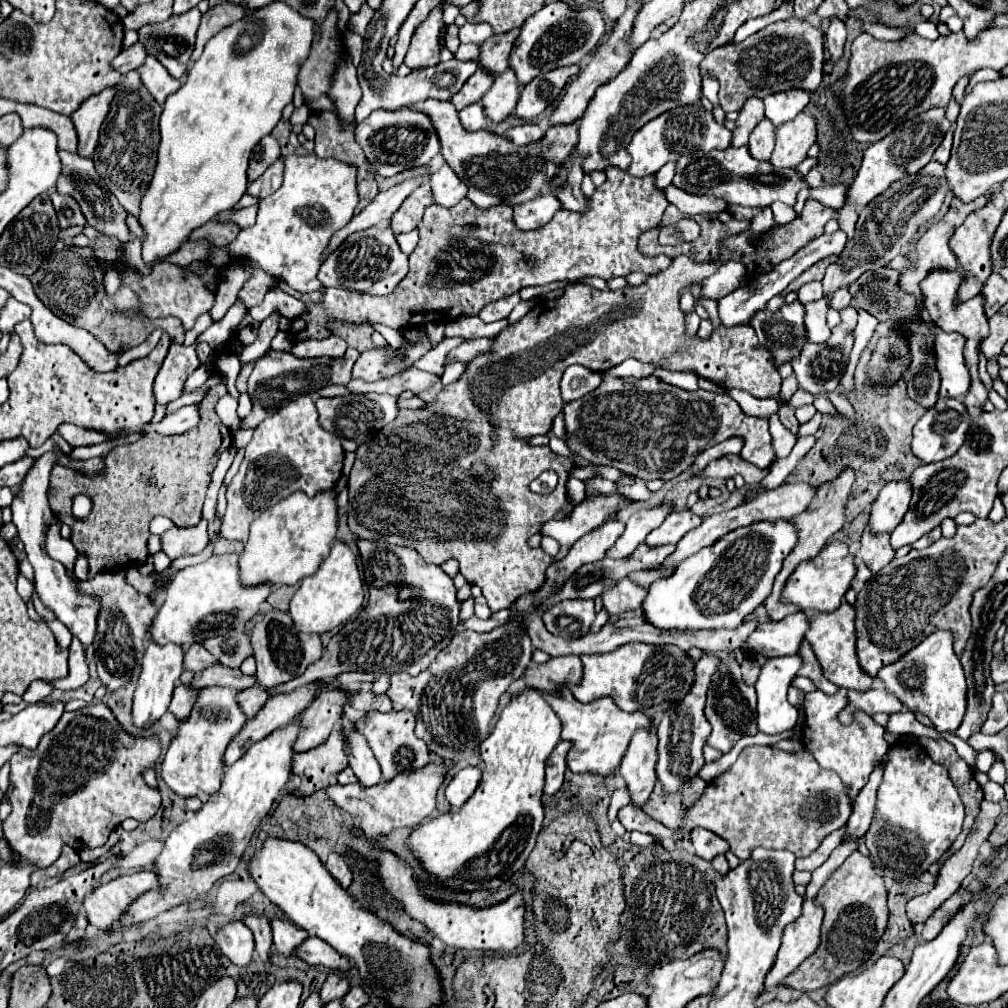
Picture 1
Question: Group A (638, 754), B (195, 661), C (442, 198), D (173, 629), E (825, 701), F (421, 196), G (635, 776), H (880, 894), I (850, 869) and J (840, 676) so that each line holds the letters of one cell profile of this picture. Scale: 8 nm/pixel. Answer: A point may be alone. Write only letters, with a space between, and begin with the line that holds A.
A G
B
C
D
E
F
H I
J

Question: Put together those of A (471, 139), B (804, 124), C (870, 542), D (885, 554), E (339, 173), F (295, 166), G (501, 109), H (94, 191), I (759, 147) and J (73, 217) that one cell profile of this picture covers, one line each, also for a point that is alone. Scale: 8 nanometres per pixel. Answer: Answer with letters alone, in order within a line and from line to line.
A
B
C D
E F
G
H
I
J

